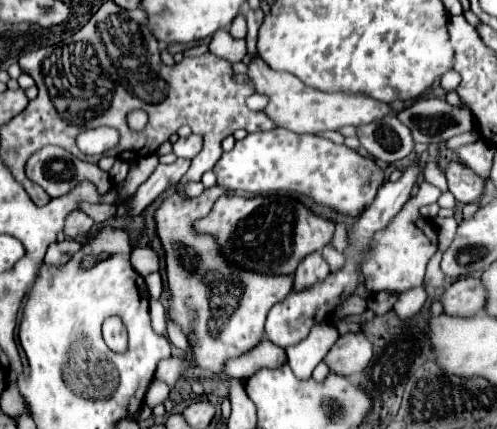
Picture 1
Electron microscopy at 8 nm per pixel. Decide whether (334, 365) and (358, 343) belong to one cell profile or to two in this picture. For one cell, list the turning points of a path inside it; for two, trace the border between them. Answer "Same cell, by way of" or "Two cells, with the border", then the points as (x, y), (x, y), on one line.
Same cell, by way of (344, 354)

